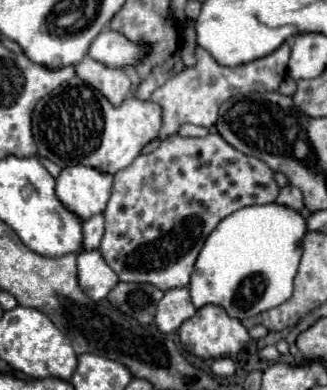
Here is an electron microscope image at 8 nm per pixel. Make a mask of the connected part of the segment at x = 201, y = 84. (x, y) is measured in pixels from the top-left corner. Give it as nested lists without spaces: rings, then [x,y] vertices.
[[[283,42],[269,56],[263,56],[259,60],[253,60],[249,64],[241,64],[235,68],[221,66],[203,48],[197,48],[195,52],[199,52],[199,58],[197,58],[197,64],[193,68],[185,68],[181,74],[173,76],[171,80],[167,80],[163,86],[159,86],[151,94],[151,100],[163,108],[163,124],[161,124],[161,130],[159,130],[159,136],[155,142],[163,142],[171,134],[175,134],[179,130],[179,126],[185,122],[211,128],[217,122],[219,106],[229,96],[233,96],[237,92],[271,92],[271,90],[277,90],[279,84],[283,82],[283,78],[287,76],[285,74],[287,72],[287,60],[289,60],[289,44],[287,42]]]

